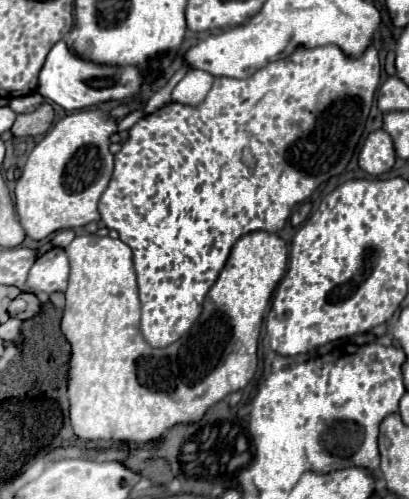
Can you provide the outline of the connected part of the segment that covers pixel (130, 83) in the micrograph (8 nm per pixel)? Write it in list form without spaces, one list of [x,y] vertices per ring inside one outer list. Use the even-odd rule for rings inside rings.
[[[59,40],[49,50],[45,64],[39,72],[37,94],[41,94],[45,100],[59,104],[67,112],[71,112],[71,110],[89,108],[107,100],[125,100],[131,94],[139,92],[141,84],[151,78],[153,76],[147,76],[135,66],[97,66],[95,62],[85,62],[83,58],[77,58],[73,52],[69,52],[65,42]]]

